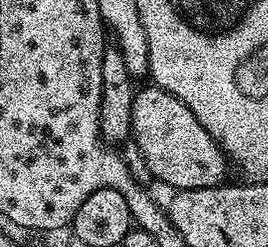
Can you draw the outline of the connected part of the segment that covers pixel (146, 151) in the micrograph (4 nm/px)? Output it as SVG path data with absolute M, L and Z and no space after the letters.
M148 83L148 86L137 88L134 95L134 111L132 112L132 136L131 140L136 142L141 151L141 155L148 161L149 171L153 178L164 185L169 185L169 190L179 191L181 189L201 189L202 187L214 187L215 185L225 184L224 177L230 170L230 162L220 149L218 142L198 123L194 111L182 103L170 91L160 89L154 83Z

